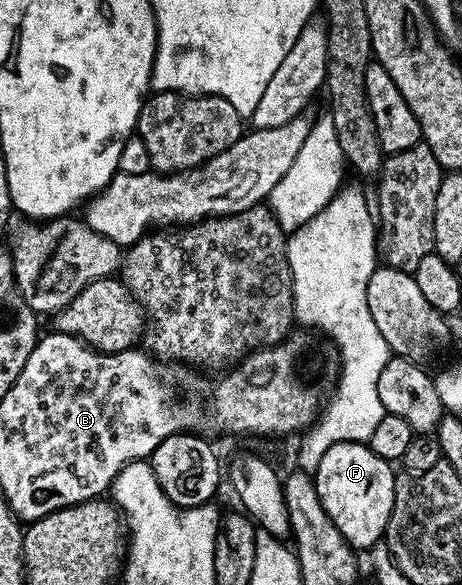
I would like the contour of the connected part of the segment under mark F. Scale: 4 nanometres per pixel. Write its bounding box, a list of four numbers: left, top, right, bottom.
[314,440,397,549]

